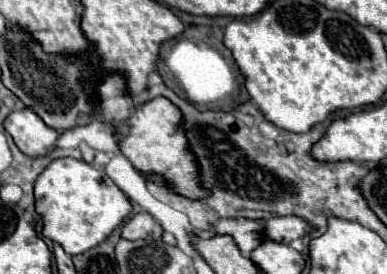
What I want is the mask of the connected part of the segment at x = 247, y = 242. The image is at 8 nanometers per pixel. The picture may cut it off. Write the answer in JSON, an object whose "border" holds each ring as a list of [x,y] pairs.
{"border":[[[235,217],[235,219],[219,219],[217,233],[227,233],[235,239],[237,247],[243,251],[243,255],[251,255],[251,251],[261,243],[263,239],[263,223]]]}

